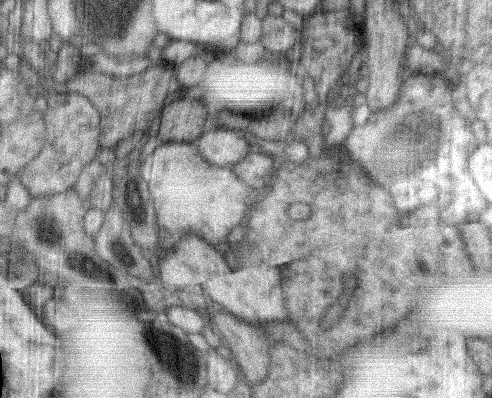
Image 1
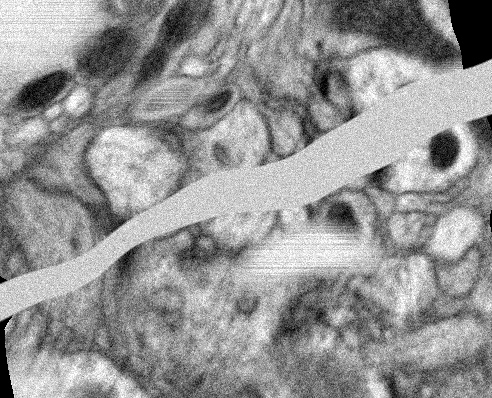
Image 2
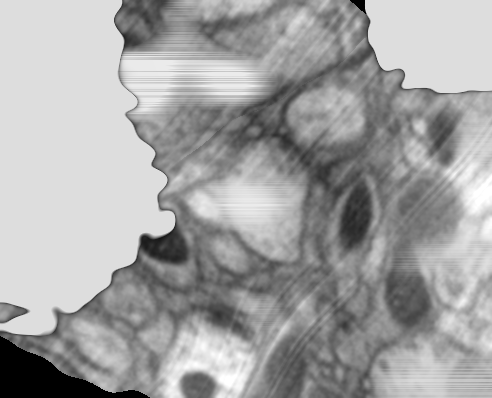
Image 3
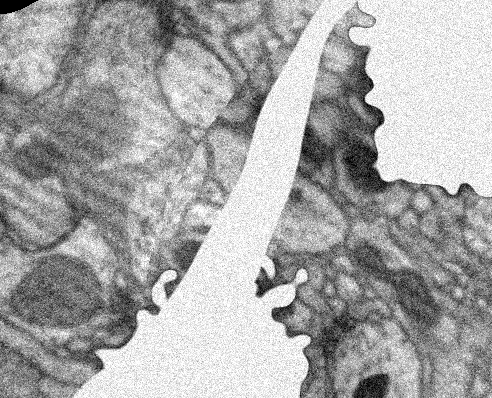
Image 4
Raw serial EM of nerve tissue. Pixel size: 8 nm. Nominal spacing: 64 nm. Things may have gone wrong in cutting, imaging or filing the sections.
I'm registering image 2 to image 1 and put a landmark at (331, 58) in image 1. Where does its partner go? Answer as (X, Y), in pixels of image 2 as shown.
(392, 290)

